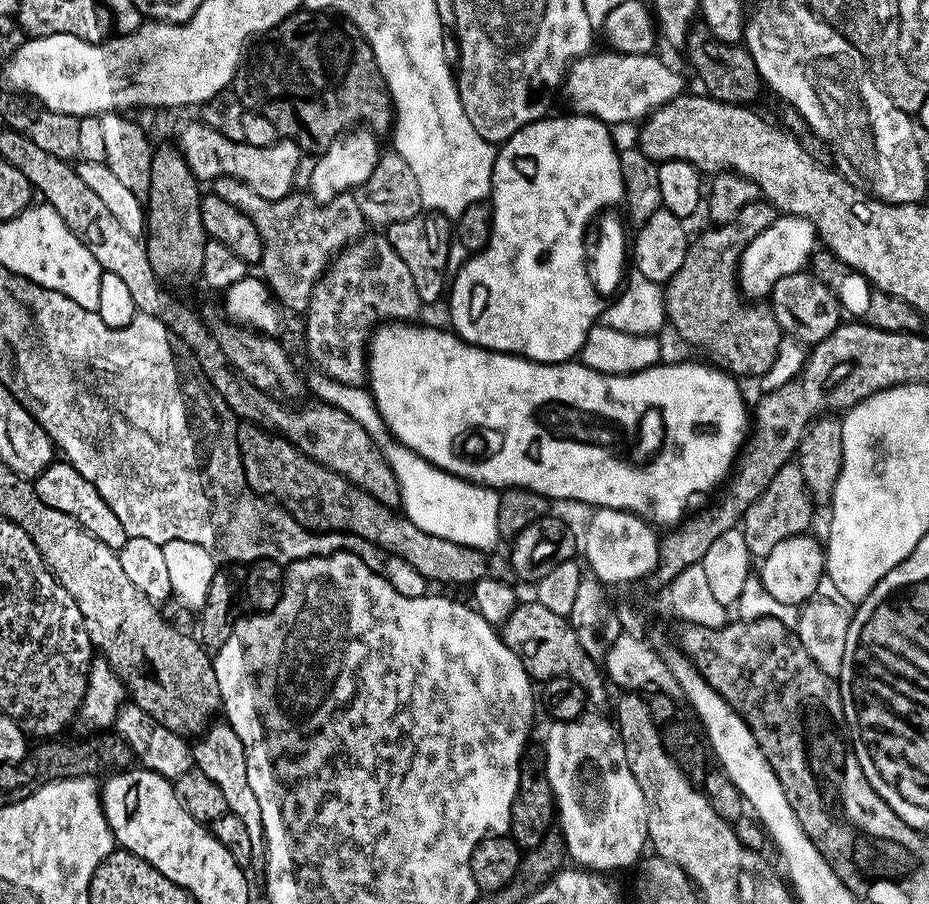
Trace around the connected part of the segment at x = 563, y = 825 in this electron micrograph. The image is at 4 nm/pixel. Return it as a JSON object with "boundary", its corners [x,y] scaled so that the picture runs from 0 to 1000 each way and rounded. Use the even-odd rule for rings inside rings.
{"boundary":[[[630,790],[621,796],[604,796],[591,802],[583,844],[592,865],[596,894],[601,899],[601,919],[607,925],[610,950],[638,967],[659,967],[654,965],[663,965],[666,960],[679,961],[690,950],[692,938],[698,934],[698,897],[695,883],[691,883],[691,874],[682,856],[678,856],[674,830],[662,800],[658,795]]]}

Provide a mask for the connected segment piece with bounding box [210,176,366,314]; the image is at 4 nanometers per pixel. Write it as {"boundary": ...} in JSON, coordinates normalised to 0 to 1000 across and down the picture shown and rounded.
{"boundary":[[[237,195],[227,200],[226,208],[231,217],[248,223],[248,228],[256,228],[256,232],[278,250],[284,273],[278,293],[282,309],[294,329],[307,342],[310,340],[309,344],[314,347],[330,346],[338,316],[349,306],[357,284],[371,270],[388,264],[394,257],[392,238],[390,232],[385,232],[385,223],[379,212],[368,212],[358,221],[348,223],[337,221],[332,215],[311,215],[302,221],[287,221],[282,219],[282,215],[273,215],[265,201],[251,195]]]}

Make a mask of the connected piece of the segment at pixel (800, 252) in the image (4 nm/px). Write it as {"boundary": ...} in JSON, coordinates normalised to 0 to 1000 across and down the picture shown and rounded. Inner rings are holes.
{"boundary":[[[836,238],[835,243],[820,259],[816,259],[803,272],[794,298],[794,319],[805,330],[822,330],[831,322],[837,308],[846,303],[867,300],[871,295],[874,280],[879,278],[878,251],[862,239]]]}

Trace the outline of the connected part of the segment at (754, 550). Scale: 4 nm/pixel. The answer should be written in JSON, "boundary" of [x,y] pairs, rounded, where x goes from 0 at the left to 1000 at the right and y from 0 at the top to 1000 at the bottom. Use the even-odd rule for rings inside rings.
{"boundary":[[[850,511],[833,524],[833,533],[820,542],[820,546],[803,564],[799,576],[799,587],[803,595],[805,611],[812,617],[821,617],[837,604],[837,600],[846,600],[851,593],[864,593],[874,580],[874,562],[876,554],[870,548],[868,529],[863,527],[860,513]]]}

